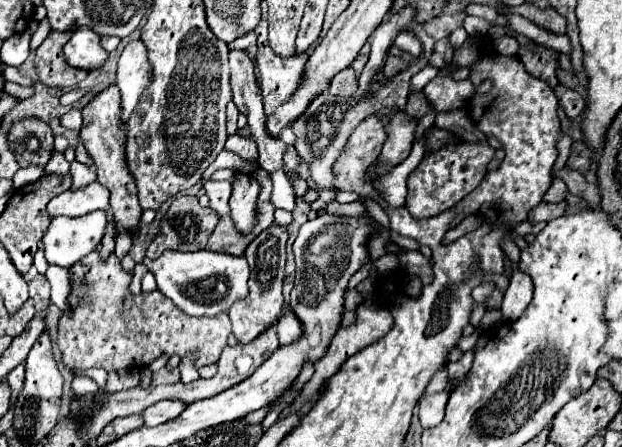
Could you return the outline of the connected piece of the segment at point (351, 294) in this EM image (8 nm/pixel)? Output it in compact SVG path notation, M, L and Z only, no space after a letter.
M349 289L345 295L345 309L355 311L355 307L359 307L361 303L363 303L363 295L357 289Z

